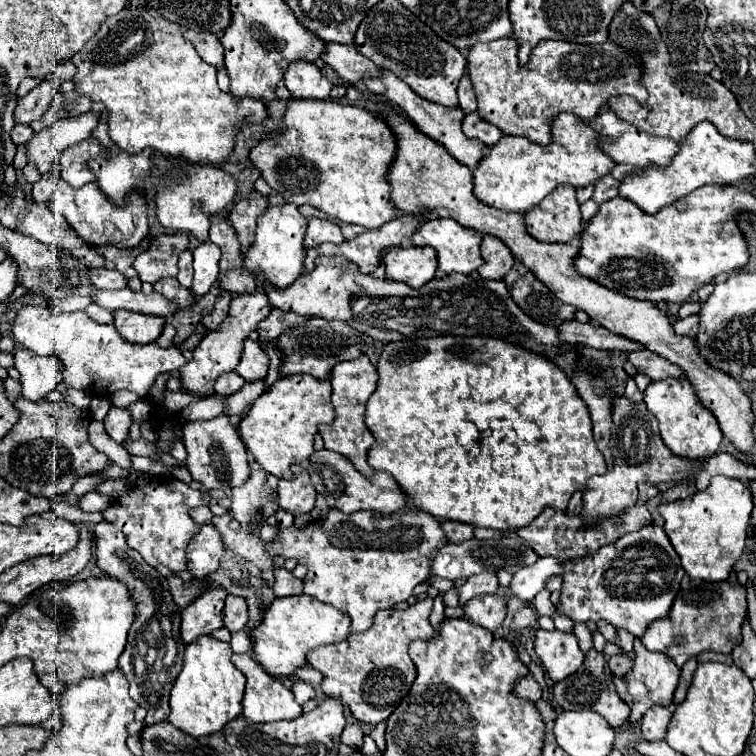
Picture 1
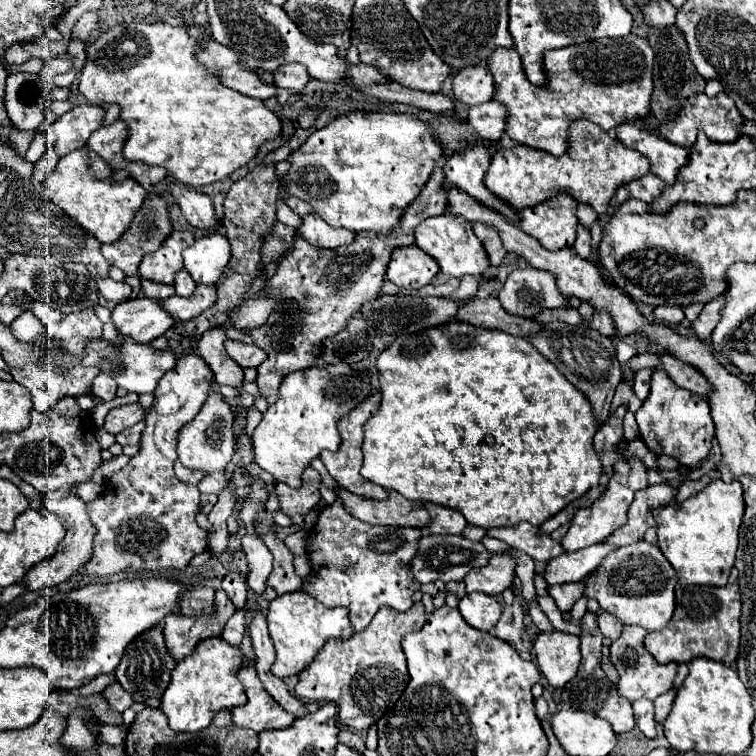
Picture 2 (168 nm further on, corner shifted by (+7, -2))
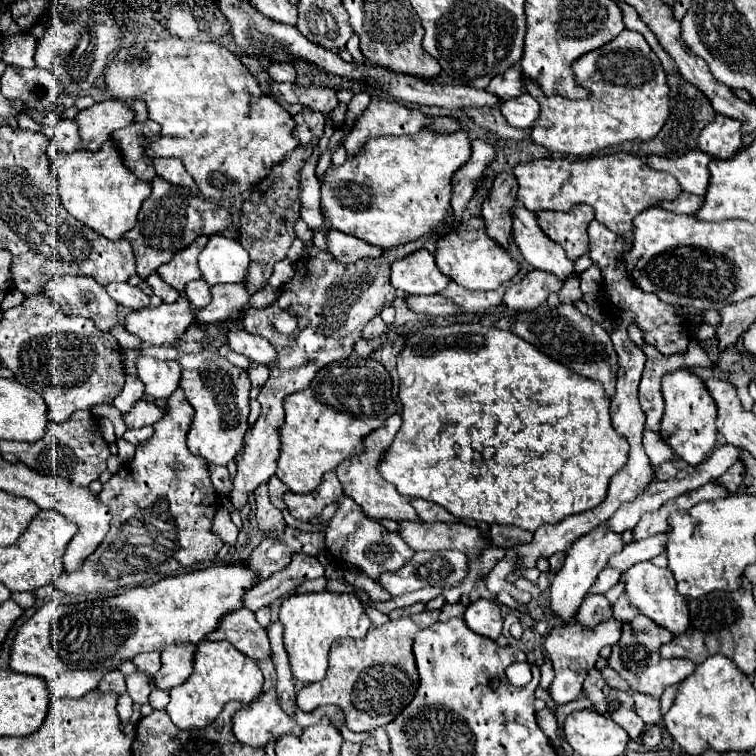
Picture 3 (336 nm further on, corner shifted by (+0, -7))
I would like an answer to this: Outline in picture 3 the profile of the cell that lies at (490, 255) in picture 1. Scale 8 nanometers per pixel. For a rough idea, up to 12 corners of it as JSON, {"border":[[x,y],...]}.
{"border":[[498,174],[482,206],[486,232],[500,246],[512,234],[518,182]]}

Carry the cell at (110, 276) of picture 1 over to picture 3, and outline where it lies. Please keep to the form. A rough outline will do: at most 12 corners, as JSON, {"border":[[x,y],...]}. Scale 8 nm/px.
{"border":[[108,284],[106,292],[122,306],[140,310],[150,298],[138,288]]}

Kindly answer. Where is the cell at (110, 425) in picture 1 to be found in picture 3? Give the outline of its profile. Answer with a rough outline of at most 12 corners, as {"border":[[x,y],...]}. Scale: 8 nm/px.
{"border":[[138,400],[124,414],[128,428],[156,424],[164,410],[154,402]]}

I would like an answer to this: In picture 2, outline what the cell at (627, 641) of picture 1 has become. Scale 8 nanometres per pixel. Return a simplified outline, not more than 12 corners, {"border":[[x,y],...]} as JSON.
{"border":[[607,613],[597,617],[599,631],[611,641],[619,639],[623,625]]}

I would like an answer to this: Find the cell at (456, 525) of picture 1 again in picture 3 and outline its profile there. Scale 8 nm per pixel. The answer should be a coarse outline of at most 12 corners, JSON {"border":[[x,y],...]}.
{"border":[[414,498],[416,514],[426,522],[456,522],[458,518],[434,502]]}

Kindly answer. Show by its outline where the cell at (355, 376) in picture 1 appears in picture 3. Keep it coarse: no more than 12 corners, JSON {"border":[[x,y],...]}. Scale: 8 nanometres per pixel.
{"border":[[402,418],[366,436],[364,452],[336,468],[370,518],[420,522],[408,498],[378,474]]}

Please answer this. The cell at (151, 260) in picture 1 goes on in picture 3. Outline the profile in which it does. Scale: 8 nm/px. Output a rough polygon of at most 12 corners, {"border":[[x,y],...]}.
{"border":[[200,236],[156,270],[184,294],[186,284],[202,276],[196,258],[208,238]]}

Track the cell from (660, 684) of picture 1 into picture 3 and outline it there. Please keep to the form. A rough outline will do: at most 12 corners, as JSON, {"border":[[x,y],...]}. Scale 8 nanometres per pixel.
{"border":[[638,614],[622,630],[610,666],[634,692],[660,698],[694,672],[662,660],[674,634]]}

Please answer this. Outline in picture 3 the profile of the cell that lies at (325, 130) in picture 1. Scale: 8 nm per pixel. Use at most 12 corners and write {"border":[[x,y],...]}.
{"border":[[466,132],[382,136],[322,180],[336,230],[382,250],[456,230]]}

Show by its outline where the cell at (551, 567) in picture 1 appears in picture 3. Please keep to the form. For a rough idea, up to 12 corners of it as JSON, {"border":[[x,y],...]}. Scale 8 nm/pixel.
{"border":[[654,534],[624,546],[608,566],[628,570],[666,552],[668,534]]}

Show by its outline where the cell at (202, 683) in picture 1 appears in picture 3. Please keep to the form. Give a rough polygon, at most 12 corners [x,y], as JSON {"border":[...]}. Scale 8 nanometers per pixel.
{"border":[[202,640],[192,676],[174,686],[168,716],[204,728],[230,700],[262,692],[256,660]]}

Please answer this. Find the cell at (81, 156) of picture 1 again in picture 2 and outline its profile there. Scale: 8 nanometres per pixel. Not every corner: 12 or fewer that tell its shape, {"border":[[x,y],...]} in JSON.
{"border":[[115,121],[87,141],[113,173],[127,169],[127,125]]}

